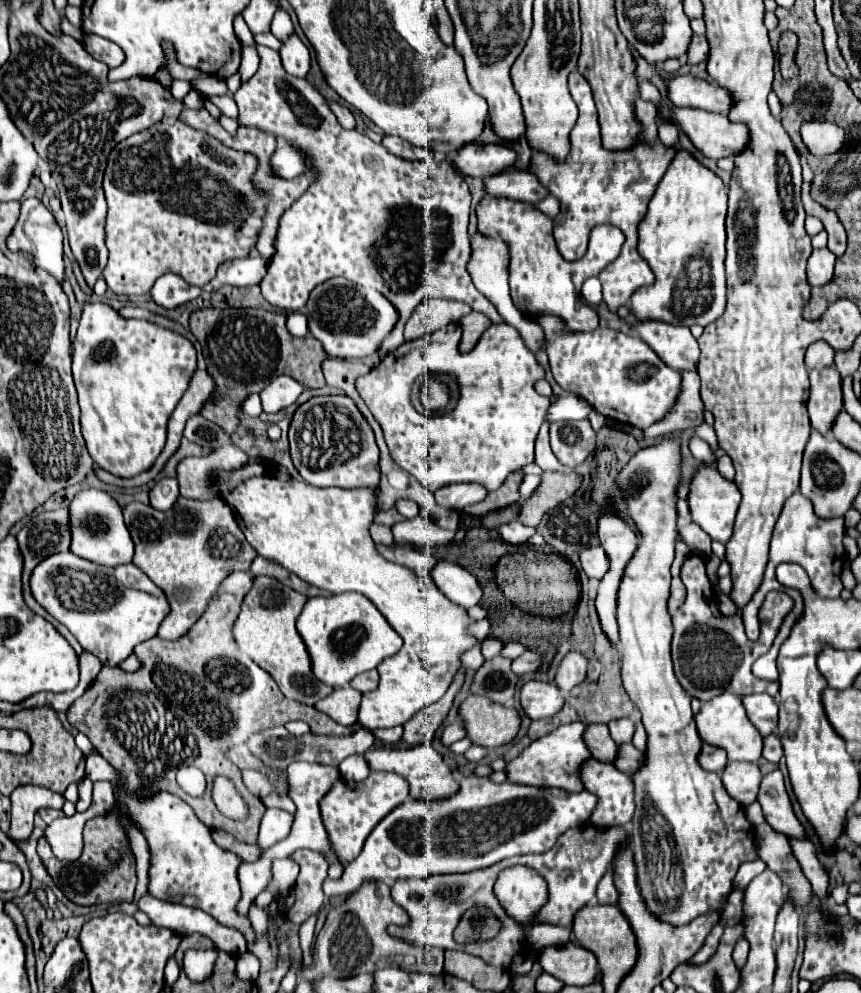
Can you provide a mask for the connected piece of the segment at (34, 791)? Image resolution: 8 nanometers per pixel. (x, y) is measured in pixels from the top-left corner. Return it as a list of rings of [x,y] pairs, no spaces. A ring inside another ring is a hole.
[[[21,785],[11,793],[11,831],[9,837],[11,839],[27,839],[33,831],[33,817],[41,807],[53,807],[53,809],[61,809],[62,794],[53,791],[47,791],[45,787],[33,787],[33,785]]]

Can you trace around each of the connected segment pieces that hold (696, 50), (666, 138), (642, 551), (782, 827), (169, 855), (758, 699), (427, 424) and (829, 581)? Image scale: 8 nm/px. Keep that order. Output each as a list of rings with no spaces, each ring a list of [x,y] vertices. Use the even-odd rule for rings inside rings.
[[[693,35],[689,51],[687,51],[687,63],[689,65],[697,65],[697,63],[705,61],[707,59],[707,51],[709,51],[707,39],[703,35]]]
[[[663,119],[663,123],[659,125],[659,139],[667,147],[677,147],[679,145],[679,129]]]
[[[669,439],[669,441],[663,441],[655,447],[647,447],[643,451],[639,451],[621,471],[621,489],[625,491],[625,499],[629,503],[629,515],[631,519],[635,521],[637,529],[639,529],[639,547],[633,555],[633,559],[629,561],[627,569],[625,569],[625,575],[623,575],[623,581],[619,585],[619,593],[617,593],[617,625],[619,625],[619,641],[621,641],[621,677],[623,677],[623,687],[627,691],[627,695],[631,697],[631,701],[637,705],[637,709],[641,711],[641,721],[643,721],[643,727],[647,731],[647,749],[645,749],[645,755],[647,759],[643,759],[643,767],[639,767],[639,771],[635,771],[631,775],[631,781],[633,781],[633,787],[635,787],[635,815],[633,815],[633,821],[631,821],[631,839],[633,839],[633,857],[635,857],[635,865],[637,865],[637,881],[639,881],[639,889],[643,893],[643,899],[647,903],[647,907],[663,921],[667,923],[673,923],[673,925],[685,925],[689,923],[691,919],[695,919],[697,915],[703,915],[707,911],[715,911],[715,909],[723,909],[725,905],[725,897],[731,893],[733,889],[733,877],[739,869],[741,863],[745,861],[755,861],[759,855],[757,855],[757,849],[755,849],[755,833],[753,833],[753,827],[751,823],[747,821],[745,813],[743,813],[743,807],[739,803],[735,803],[735,799],[731,799],[727,795],[727,791],[723,789],[721,785],[721,779],[717,773],[711,773],[711,771],[705,771],[699,767],[697,763],[697,751],[701,749],[703,741],[699,739],[697,735],[697,729],[695,729],[695,721],[693,721],[693,711],[691,711],[691,705],[689,705],[689,695],[683,691],[683,687],[679,687],[679,681],[675,679],[675,673],[673,673],[673,663],[671,663],[671,633],[673,633],[673,625],[671,625],[671,615],[667,613],[667,597],[669,597],[669,583],[671,583],[671,573],[669,573],[669,567],[673,563],[673,551],[675,551],[675,541],[677,541],[677,531],[675,531],[675,519],[677,519],[677,509],[675,509],[675,489],[677,489],[677,483],[679,483],[679,463],[681,463],[681,453],[679,453],[679,443]],[[663,823],[669,823],[667,831],[663,831]]]
[[[771,771],[763,775],[761,785],[759,785],[759,795],[757,801],[763,807],[765,821],[779,833],[789,835],[789,837],[803,837],[803,827],[799,819],[793,815],[789,795],[785,791],[783,775],[781,771]]]
[[[99,753],[87,757],[87,779],[91,781],[109,781],[113,785],[115,795],[127,809],[131,821],[135,821],[149,843],[151,851],[151,867],[149,867],[149,885],[147,893],[169,903],[181,903],[185,907],[197,907],[215,917],[221,925],[227,925],[235,931],[241,931],[247,939],[247,951],[259,959],[261,971],[269,971],[277,967],[279,949],[271,947],[271,935],[257,935],[247,915],[239,915],[237,903],[241,897],[241,887],[237,879],[237,869],[241,865],[239,857],[231,851],[225,851],[215,845],[211,839],[211,829],[195,815],[191,805],[187,805],[181,797],[161,791],[155,795],[135,795],[131,793],[119,771],[107,763]]]
[[[759,693],[759,695],[745,695],[741,699],[747,717],[757,727],[757,731],[761,735],[773,733],[773,729],[777,727],[777,705],[773,697],[769,697],[767,693]]]
[[[451,323],[413,343],[403,343],[399,349],[387,353],[385,359],[371,369],[371,373],[359,377],[355,387],[373,417],[379,421],[393,460],[407,473],[415,475],[429,491],[435,493],[439,487],[451,483],[479,483],[487,491],[495,491],[509,473],[533,463],[533,443],[551,403],[547,397],[535,391],[535,383],[545,377],[545,369],[539,365],[519,331],[507,323],[491,325],[481,335],[475,349],[467,355],[459,353],[459,341],[461,327],[459,323]],[[427,371],[451,375],[455,379],[459,387],[459,401],[453,411],[425,415],[411,403],[411,387],[417,377]]]
[[[799,491],[793,493],[785,505],[783,505],[783,511],[775,523],[775,531],[773,531],[773,539],[771,539],[771,551],[769,551],[769,563],[767,563],[767,571],[765,571],[765,577],[763,577],[763,583],[761,587],[757,589],[757,593],[753,595],[753,599],[743,607],[743,625],[745,625],[745,633],[751,641],[757,641],[759,639],[759,619],[757,619],[757,613],[765,601],[765,595],[769,591],[785,591],[789,593],[793,599],[795,599],[795,607],[793,611],[789,613],[789,625],[781,625],[779,629],[779,635],[775,637],[773,641],[773,647],[761,655],[755,663],[753,663],[753,675],[759,677],[759,679],[771,679],[771,681],[777,681],[779,679],[779,673],[777,673],[777,667],[775,667],[775,659],[777,659],[777,653],[779,653],[779,647],[783,645],[783,641],[789,637],[793,625],[799,621],[799,617],[803,615],[803,597],[797,589],[787,589],[783,587],[777,577],[775,577],[775,567],[779,563],[797,563],[801,565],[809,579],[811,579],[811,587],[813,591],[819,595],[819,597],[839,597],[843,585],[841,585],[841,567],[843,567],[843,561],[845,561],[845,551],[843,551],[843,539],[845,535],[845,527],[843,527],[843,517],[837,517],[837,519],[819,519],[815,513],[813,513],[813,505],[807,497],[803,497]]]

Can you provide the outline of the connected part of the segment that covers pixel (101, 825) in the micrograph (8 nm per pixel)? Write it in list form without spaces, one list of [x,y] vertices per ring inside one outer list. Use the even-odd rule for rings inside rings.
[[[113,815],[91,819],[85,825],[83,839],[85,839],[85,849],[83,849],[83,855],[79,857],[79,863],[63,863],[55,859],[53,853],[45,853],[45,839],[39,839],[39,847],[37,847],[39,857],[43,859],[43,865],[47,867],[55,885],[65,893],[65,897],[69,897],[77,905],[97,905],[97,903],[113,903],[113,901],[131,903],[135,895],[135,885],[137,885],[135,857],[129,851],[129,841],[123,829],[119,827],[119,821]],[[109,847],[121,851],[123,855],[121,863],[113,865],[107,861],[105,851]]]

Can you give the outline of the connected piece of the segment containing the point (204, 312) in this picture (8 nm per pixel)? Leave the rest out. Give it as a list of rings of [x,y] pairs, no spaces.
[[[199,309],[191,313],[189,329],[201,343],[207,373],[215,379],[213,403],[205,403],[199,415],[217,423],[229,435],[237,429],[241,401],[251,393],[263,391],[273,377],[285,373],[309,389],[325,385],[321,371],[325,353],[321,345],[313,337],[291,337],[283,313],[263,309]]]

